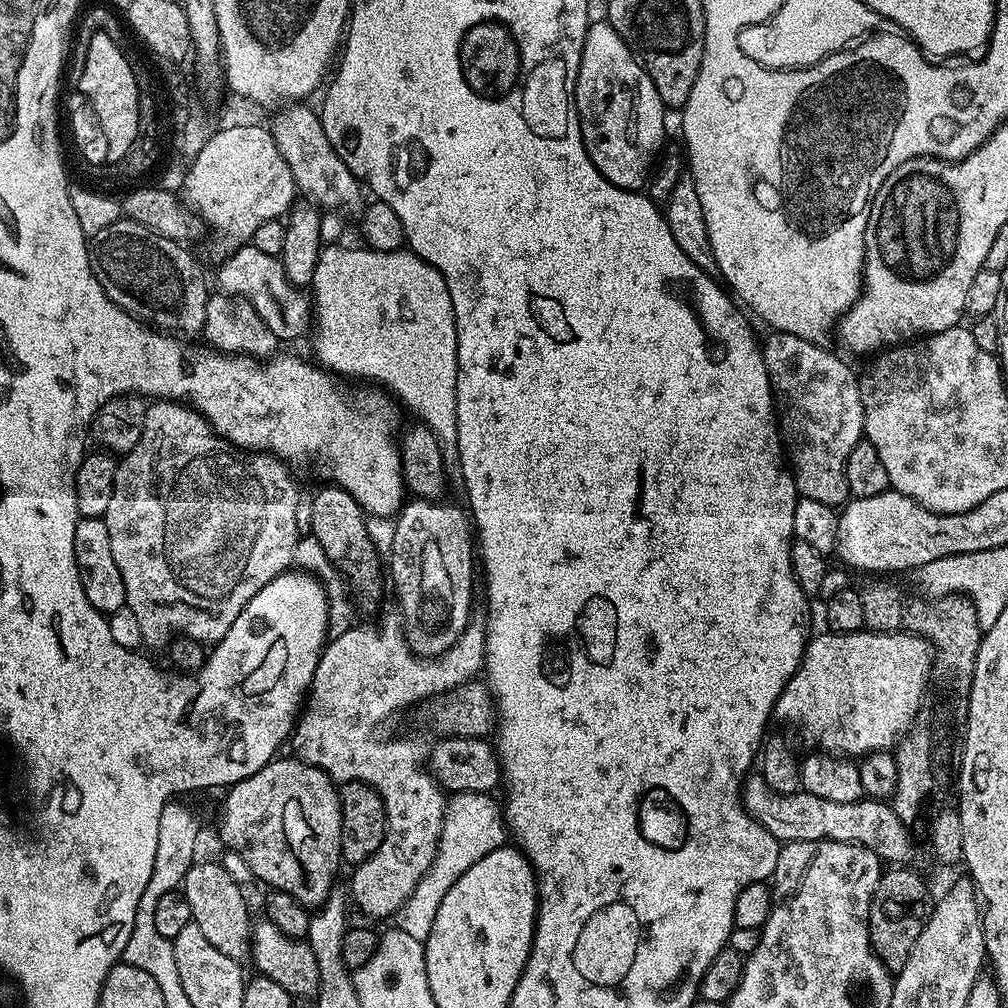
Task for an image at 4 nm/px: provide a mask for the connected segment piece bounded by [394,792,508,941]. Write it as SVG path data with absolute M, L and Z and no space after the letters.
M457 792L447 799L436 857L432 859L430 870L426 870L418 886L414 886L414 894L410 894L408 901L394 917L395 927L410 934L410 938L427 940L434 926L434 914L438 914L438 906L442 898L446 898L446 890L450 890L470 866L474 866L486 854L492 853L505 843L508 832L503 820L503 811L501 805L492 799L494 798L489 793L483 792Z

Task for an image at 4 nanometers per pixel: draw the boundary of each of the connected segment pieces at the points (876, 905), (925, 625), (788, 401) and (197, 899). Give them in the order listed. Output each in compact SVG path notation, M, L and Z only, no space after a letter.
M892 866L889 869L881 875L868 902L868 937L876 956L889 972L895 974L906 966L906 958L910 958L910 950L914 950L918 934L922 934L924 923L928 920L930 900L928 904L928 888L918 873L911 872L908 866Z
M872 584L862 592L865 629L874 632L912 632L928 641L934 649L930 699L926 706L921 707L915 724L894 749L898 782L890 803L900 821L909 826L915 825L915 820L926 815L931 808L939 809L939 804L948 796L948 787L951 784L953 787L957 779L970 686L974 682L974 666L978 662L982 635L978 614L967 598L925 602L912 596L907 596L896 584Z
M775 330L767 333L769 336L762 340L762 351L766 370L768 371L768 380L772 384L772 395L774 397L774 411L778 417L778 427L782 437L783 447L786 449L787 459L790 461L790 471L792 479L796 481L797 493L803 498L814 498L814 502L826 502L833 506L840 506L849 499L848 483L846 482L846 460L850 458L850 450L860 443L864 436L864 411L862 410L862 394L860 393L860 382L858 372L855 372L846 361L840 356L835 356L828 348L823 348L823 343L806 338L798 338L798 334L789 332L777 332Z
M193 863L186 874L182 891L186 902L190 902L192 923L202 930L202 935L210 941L210 946L222 950L226 958L234 958L241 962L250 956L250 941L254 920L248 917L248 900L244 897L245 889L230 874L226 874L223 863Z

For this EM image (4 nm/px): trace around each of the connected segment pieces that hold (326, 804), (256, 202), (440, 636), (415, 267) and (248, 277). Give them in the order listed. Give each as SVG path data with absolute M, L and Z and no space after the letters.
M277 758L271 760L266 766L262 766L262 770L258 770L254 774L250 774L250 778L246 778L242 782L231 785L223 793L224 805L220 808L220 840L225 845L227 851L236 852L242 858L242 862L246 862L246 866L250 866L253 877L264 884L269 884L269 889L277 892L285 892L294 898L298 898L298 902L302 902L304 907L309 910L315 910L328 899L330 893L334 891L332 884L336 880L336 871L342 868L342 857L340 855L340 835L342 834L342 814L340 813L340 794L337 785L332 781L325 772L318 768L312 768L304 763L303 760L289 758Z
M265 125L217 127L189 164L182 199L200 217L203 227L213 228L220 240L251 241L258 226L287 217L298 196L290 166L279 152L270 150L270 132Z
M423 498L409 499L409 504L400 512L400 517L395 517L394 527L392 529L392 547L386 556L386 568L392 571L392 588L396 591L396 600L400 603L398 607L398 615L402 621L404 630L404 641L410 645L413 654L421 658L435 658L440 656L446 650L450 650L450 646L454 646L454 642L458 642L458 638L464 633L464 628L473 619L472 616L472 556L474 560L474 528L470 523L470 516L463 507L459 508L456 504L443 504L443 499L425 500Z
M359 246L360 248L342 247L321 247L320 257L314 270L314 278L310 285L310 296L314 301L314 332L316 328L316 337L312 340L312 348L316 351L315 363L332 374L341 372L344 376L361 376L362 379L373 380L376 384L385 384L389 388L387 391L401 405L404 403L414 415L421 416L424 419L421 421L432 429L432 432L438 438L438 446L442 450L442 458L445 465L455 465L460 458L456 449L458 446L458 422L456 421L456 373L458 371L456 366L456 319L454 318L454 306L450 302L450 290L446 286L444 275L435 266L428 264L421 256L417 256L411 250L376 252L373 248L367 246Z
M251 242L229 251L228 256L219 261L216 272L216 284L225 296L239 298L248 304L262 322L269 328L273 336L281 341L292 340L310 328L310 300L303 291L297 290L286 278L284 265L279 256L264 254Z

